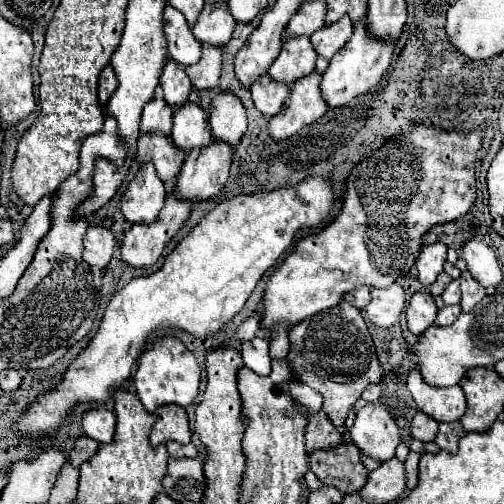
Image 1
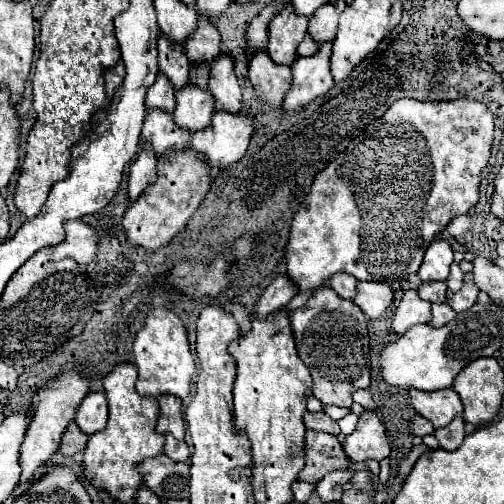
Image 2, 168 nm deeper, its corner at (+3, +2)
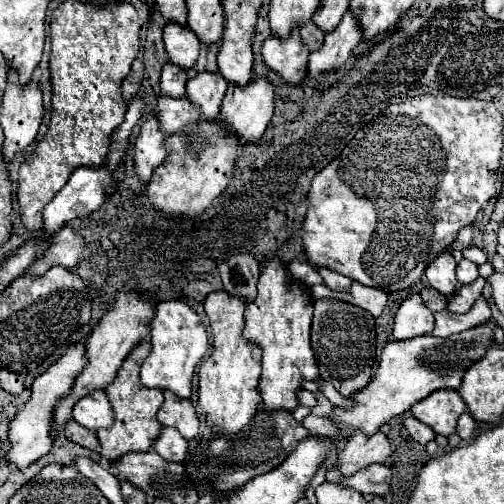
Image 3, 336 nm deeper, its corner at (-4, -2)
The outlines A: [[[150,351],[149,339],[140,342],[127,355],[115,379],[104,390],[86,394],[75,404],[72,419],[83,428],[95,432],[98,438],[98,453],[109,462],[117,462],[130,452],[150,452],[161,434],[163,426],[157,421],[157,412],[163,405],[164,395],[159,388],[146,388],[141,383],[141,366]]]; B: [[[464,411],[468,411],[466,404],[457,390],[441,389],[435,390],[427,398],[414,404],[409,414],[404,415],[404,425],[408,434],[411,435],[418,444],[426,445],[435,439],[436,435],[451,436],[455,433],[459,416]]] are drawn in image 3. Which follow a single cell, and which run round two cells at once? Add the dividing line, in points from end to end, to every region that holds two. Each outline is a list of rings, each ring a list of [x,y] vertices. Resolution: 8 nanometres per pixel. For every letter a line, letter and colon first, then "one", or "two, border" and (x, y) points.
A: two, border (104, 390), (112, 407), (114, 421), (110, 426), (100, 428), (95, 432)
B: two, border (409, 414), (422, 421), (435, 435)

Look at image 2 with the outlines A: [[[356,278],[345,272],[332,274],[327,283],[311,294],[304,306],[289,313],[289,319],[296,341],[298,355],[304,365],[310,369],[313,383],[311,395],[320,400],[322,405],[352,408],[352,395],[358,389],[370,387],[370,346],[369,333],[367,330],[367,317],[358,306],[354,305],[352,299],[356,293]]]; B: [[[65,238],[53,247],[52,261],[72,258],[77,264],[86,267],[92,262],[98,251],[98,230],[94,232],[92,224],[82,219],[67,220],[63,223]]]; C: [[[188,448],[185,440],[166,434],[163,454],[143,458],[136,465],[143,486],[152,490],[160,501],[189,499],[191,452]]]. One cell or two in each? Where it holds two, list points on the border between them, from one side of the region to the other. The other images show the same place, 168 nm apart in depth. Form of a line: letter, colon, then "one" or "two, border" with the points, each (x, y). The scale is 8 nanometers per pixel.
A: two, border (326, 283), (341, 297), (351, 300)
B: one
C: two, border (163, 453), (174, 460), (188, 460)

